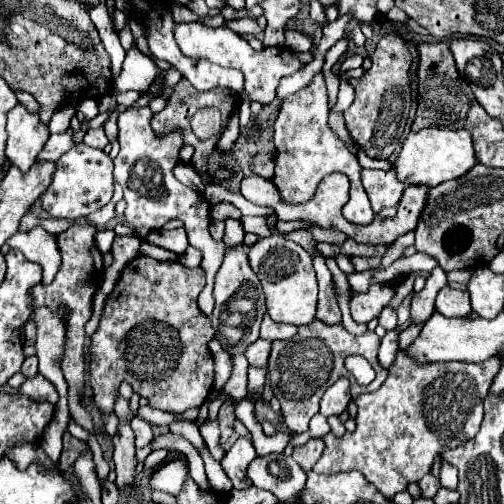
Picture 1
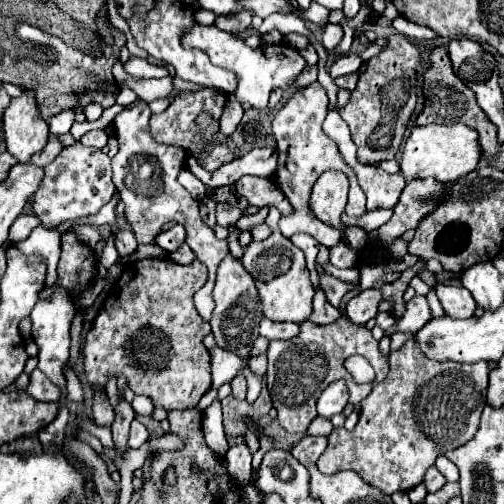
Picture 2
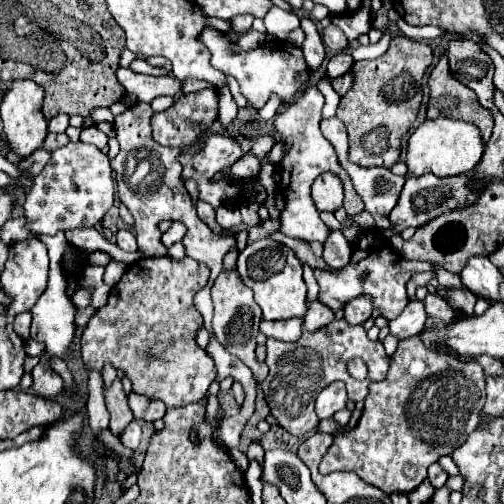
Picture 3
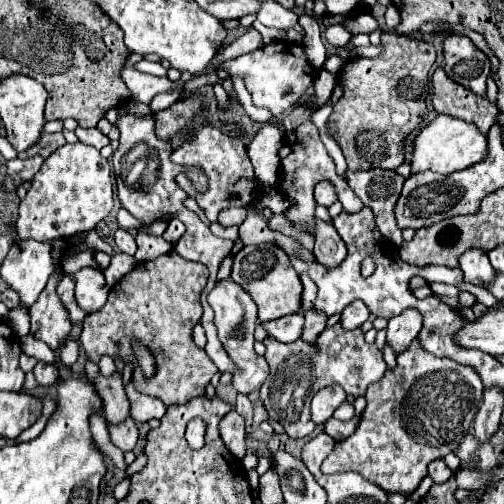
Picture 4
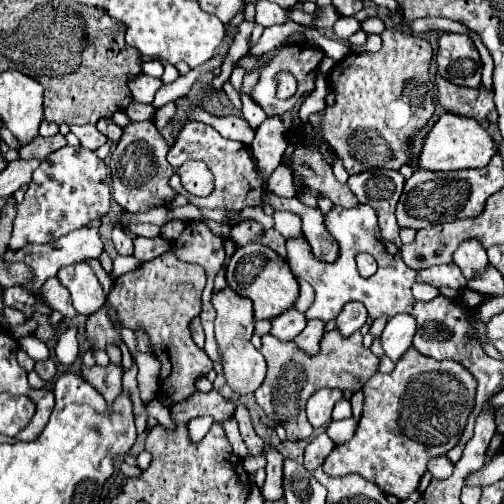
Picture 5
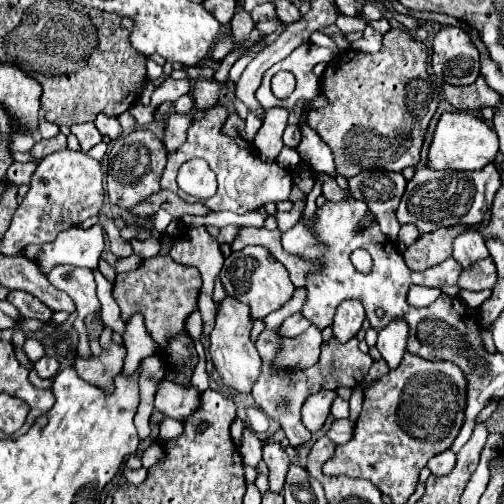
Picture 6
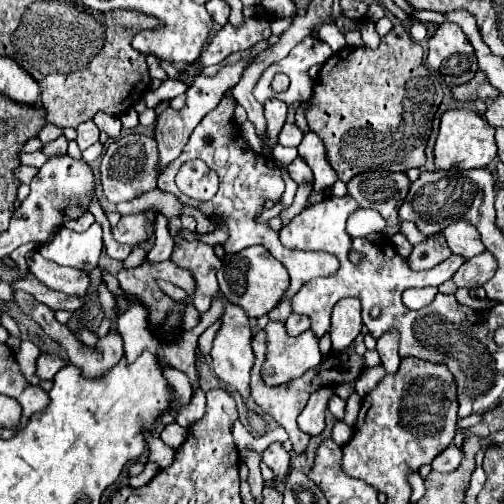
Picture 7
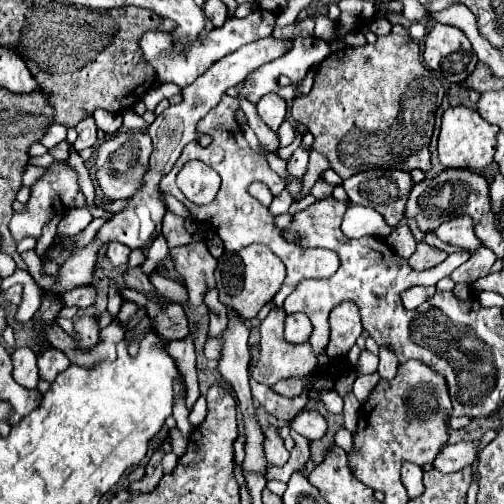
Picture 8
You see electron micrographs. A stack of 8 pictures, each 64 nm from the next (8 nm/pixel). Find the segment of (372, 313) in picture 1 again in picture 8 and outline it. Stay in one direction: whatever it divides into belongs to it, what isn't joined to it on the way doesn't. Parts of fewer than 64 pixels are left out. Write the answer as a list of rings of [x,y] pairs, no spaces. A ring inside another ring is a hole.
[[[350,300],[340,302],[334,310],[330,312],[330,336],[328,342],[328,357],[335,360],[344,356],[354,344],[356,338],[362,332],[362,324],[360,324],[360,310],[356,308],[356,304],[352,304]]]

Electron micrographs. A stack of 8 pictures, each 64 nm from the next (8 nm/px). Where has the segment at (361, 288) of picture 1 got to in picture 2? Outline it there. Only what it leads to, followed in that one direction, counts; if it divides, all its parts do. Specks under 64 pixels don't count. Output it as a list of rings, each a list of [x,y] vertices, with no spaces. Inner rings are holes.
[[[324,266],[324,270],[348,284],[356,284],[356,288],[360,288],[360,270],[358,268],[350,268],[350,270],[338,270],[334,266]]]

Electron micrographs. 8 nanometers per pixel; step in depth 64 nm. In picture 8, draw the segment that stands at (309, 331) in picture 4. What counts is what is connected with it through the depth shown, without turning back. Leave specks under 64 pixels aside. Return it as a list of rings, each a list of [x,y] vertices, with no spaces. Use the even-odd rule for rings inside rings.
[[[272,308],[268,318],[260,324],[260,360],[254,368],[254,378],[266,386],[274,386],[280,380],[294,376],[310,376],[316,372],[318,358],[312,352],[310,342],[304,344],[288,344],[284,340],[284,314],[278,314],[278,308]]]

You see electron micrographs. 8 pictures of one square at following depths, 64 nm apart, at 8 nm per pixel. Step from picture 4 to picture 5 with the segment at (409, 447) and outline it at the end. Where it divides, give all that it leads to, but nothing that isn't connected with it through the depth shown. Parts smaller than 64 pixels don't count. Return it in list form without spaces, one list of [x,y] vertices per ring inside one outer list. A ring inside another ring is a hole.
[[[408,348],[408,352],[404,352],[404,356],[398,360],[394,372],[376,374],[368,380],[368,384],[364,384],[362,392],[364,412],[358,422],[356,434],[348,442],[334,446],[322,468],[330,476],[358,472],[368,482],[374,482],[384,494],[394,494],[400,500],[406,500],[412,492],[416,492],[420,478],[426,472],[428,460],[448,454],[460,442],[464,426],[476,402],[476,378],[462,364],[438,362],[416,352],[414,348]]]

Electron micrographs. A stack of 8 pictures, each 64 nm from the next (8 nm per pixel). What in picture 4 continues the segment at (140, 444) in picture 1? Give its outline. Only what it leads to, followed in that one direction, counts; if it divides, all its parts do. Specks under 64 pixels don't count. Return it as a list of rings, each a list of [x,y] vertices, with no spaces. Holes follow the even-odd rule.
[[[130,418],[122,424],[116,424],[116,426],[108,426],[110,430],[110,438],[112,438],[112,444],[116,444],[120,450],[134,450],[136,442],[138,442],[138,426],[136,422]]]

